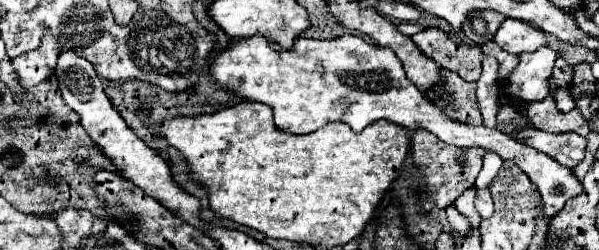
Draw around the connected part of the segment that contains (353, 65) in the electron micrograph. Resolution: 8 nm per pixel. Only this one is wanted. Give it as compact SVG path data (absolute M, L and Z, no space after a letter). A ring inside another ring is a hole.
M346 33L324 41L300 37L288 51L266 41L262 35L236 39L220 57L216 57L210 73L218 85L234 89L238 97L270 105L274 111L274 123L288 133L314 133L334 121L348 123L354 131L362 131L366 125L386 119L412 131L424 127L454 147L482 147L484 151L494 151L526 171L542 195L544 215L548 219L552 219L568 199L582 195L582 181L570 167L564 167L556 159L550 159L550 155L542 155L534 147L516 141L508 133L450 119L422 97L414 83L410 83L394 51L368 43L356 35Z

